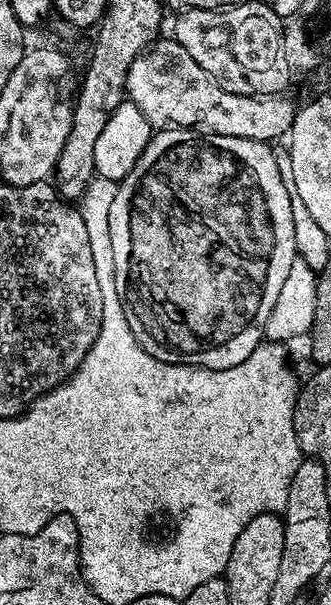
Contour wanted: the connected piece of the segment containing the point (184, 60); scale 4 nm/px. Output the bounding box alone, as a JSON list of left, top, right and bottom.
[125,39,298,143]

